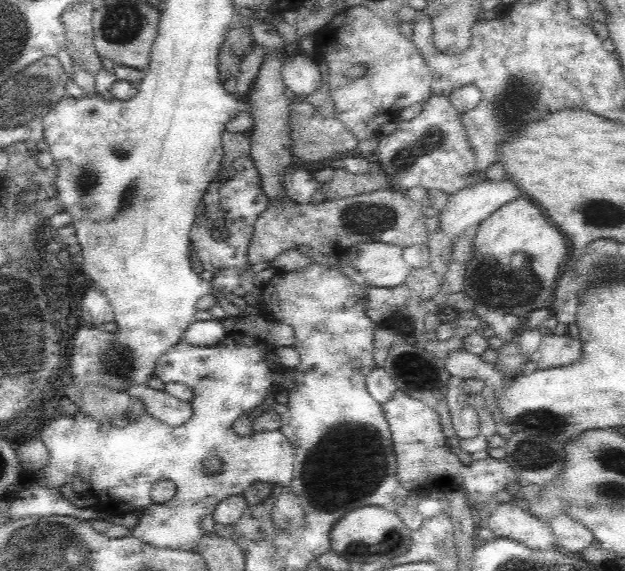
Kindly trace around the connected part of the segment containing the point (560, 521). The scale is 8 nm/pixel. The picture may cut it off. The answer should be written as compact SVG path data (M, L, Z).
M555 514L553 520L549 520L549 524L553 534L557 536L557 546L565 548L567 552L583 552L595 542L593 532L589 532L581 522L577 522L569 514Z

